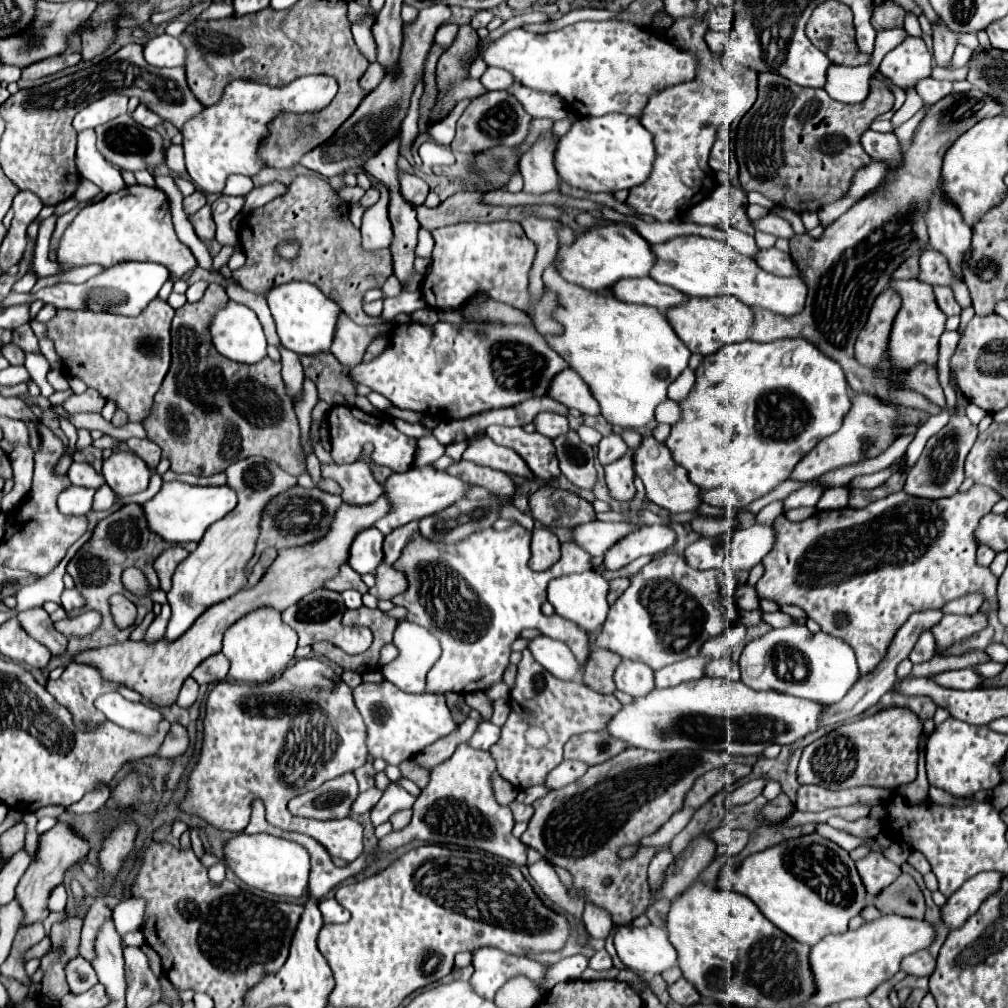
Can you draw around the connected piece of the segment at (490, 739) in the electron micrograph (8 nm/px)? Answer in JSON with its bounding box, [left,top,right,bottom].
[468,720,500,750]

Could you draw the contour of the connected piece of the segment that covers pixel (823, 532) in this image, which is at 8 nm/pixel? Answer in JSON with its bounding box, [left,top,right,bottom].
[756,484,1002,676]

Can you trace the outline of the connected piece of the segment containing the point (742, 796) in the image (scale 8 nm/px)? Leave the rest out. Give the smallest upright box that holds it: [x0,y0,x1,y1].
[728,780,766,808]

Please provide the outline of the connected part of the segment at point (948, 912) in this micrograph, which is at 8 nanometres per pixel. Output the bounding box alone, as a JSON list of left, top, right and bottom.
[942,870,1004,928]

